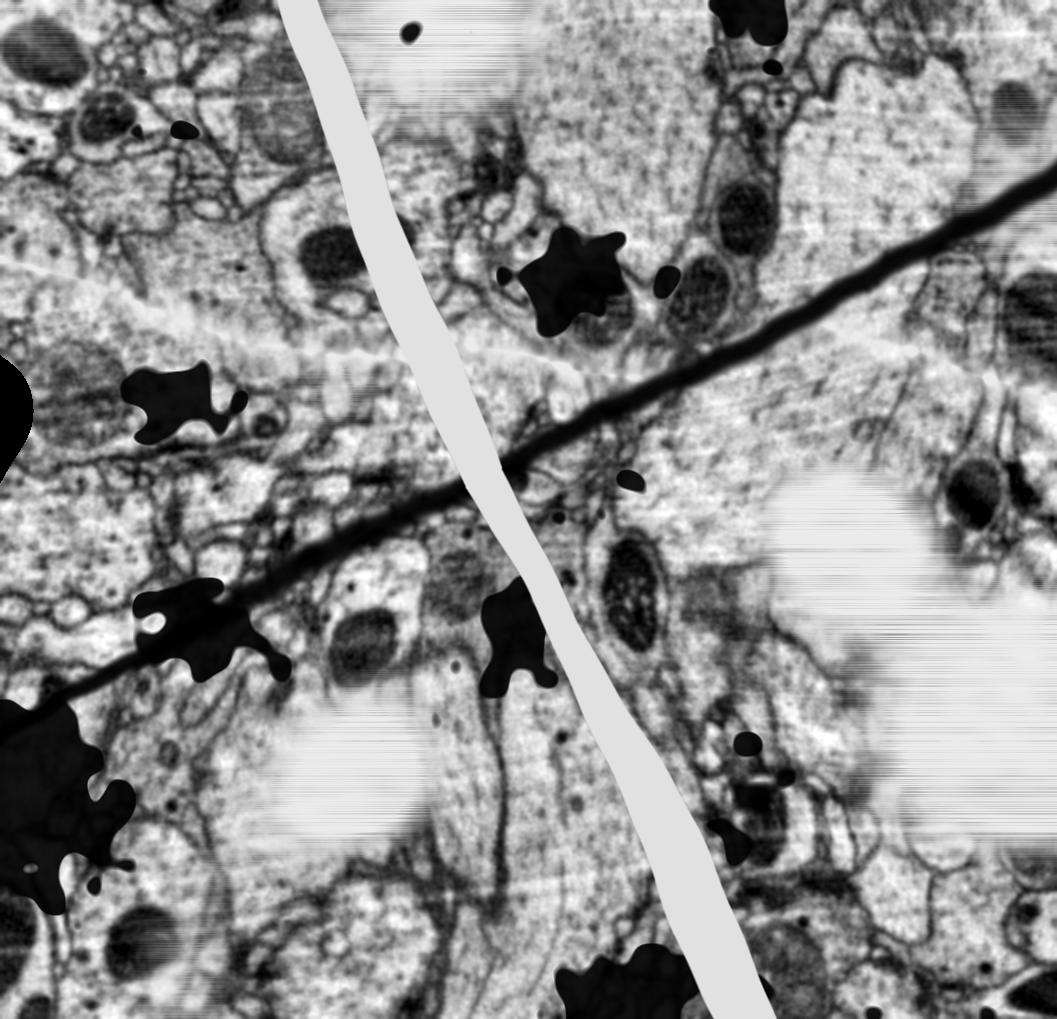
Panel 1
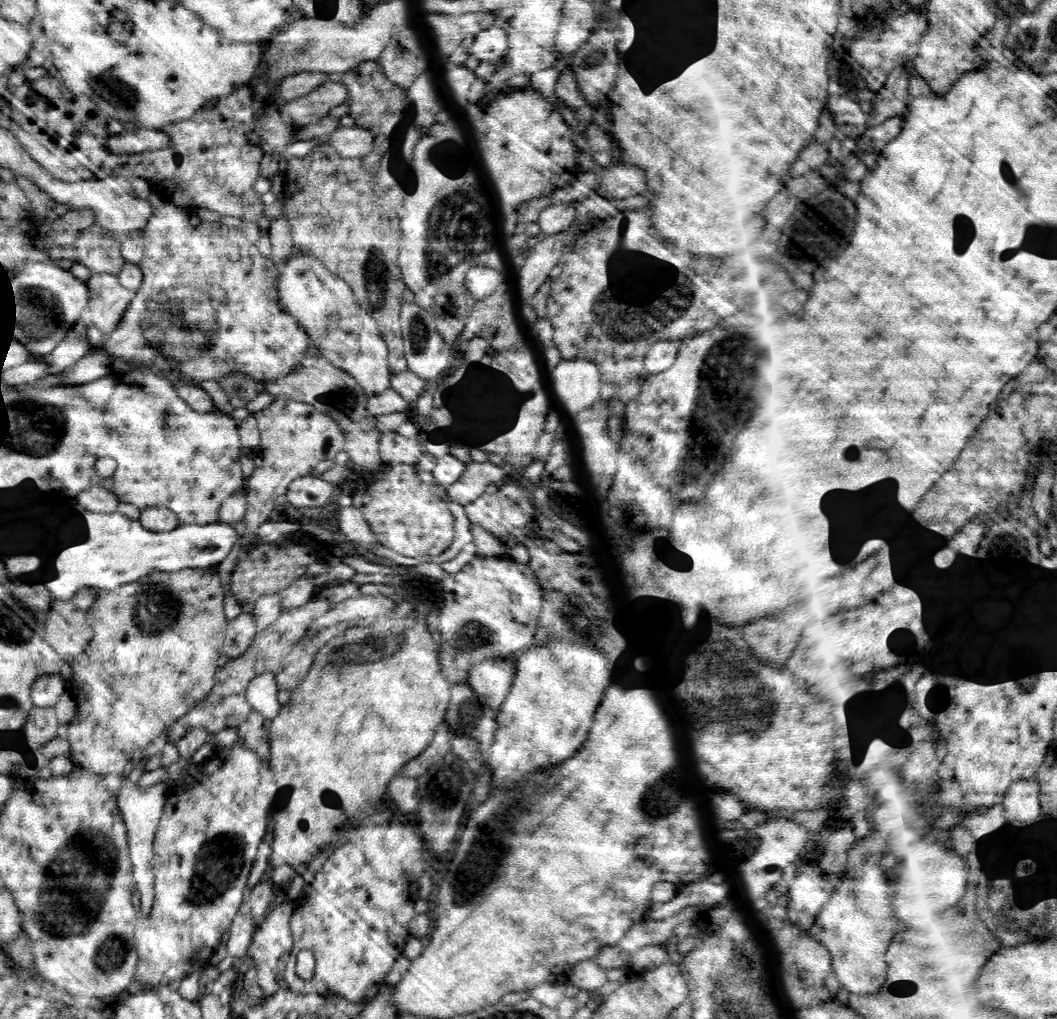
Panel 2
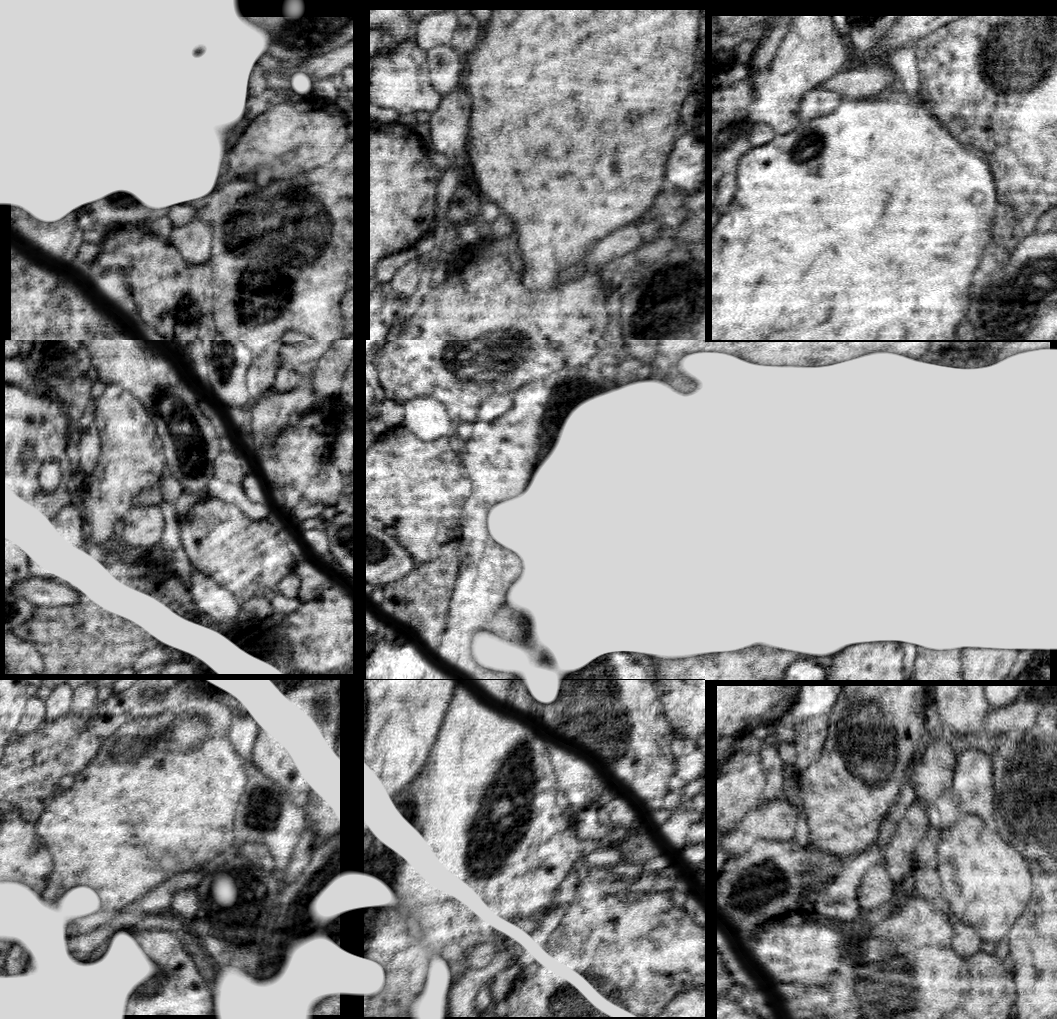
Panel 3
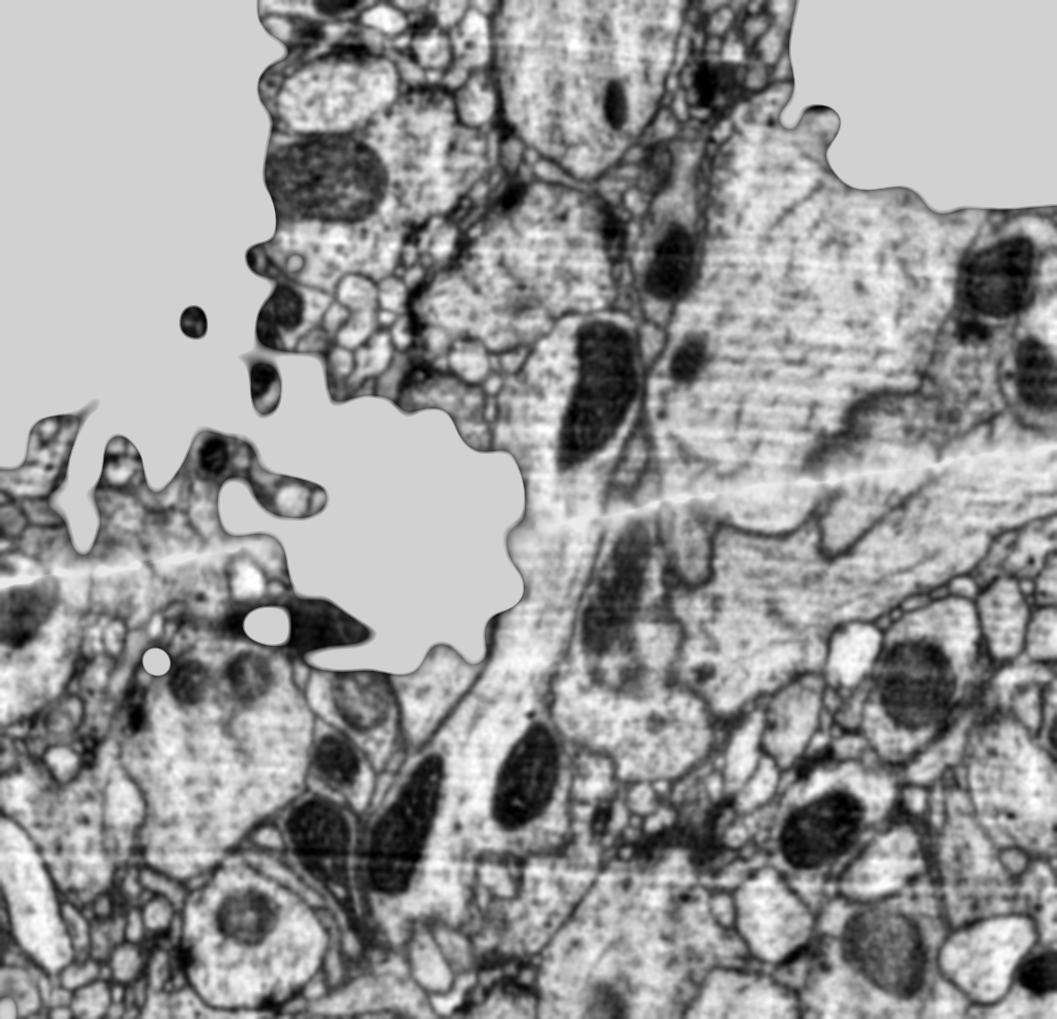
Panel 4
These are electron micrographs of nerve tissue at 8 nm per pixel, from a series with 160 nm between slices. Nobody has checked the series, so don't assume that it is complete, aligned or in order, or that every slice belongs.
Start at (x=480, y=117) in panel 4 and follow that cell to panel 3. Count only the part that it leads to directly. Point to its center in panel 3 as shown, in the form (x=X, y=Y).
(x=450, y=125)

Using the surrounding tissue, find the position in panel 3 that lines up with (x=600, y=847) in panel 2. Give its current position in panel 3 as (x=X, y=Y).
(x=431, y=931)

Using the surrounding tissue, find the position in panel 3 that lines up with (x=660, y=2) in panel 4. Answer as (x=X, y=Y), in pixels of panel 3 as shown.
(x=664, y=46)

